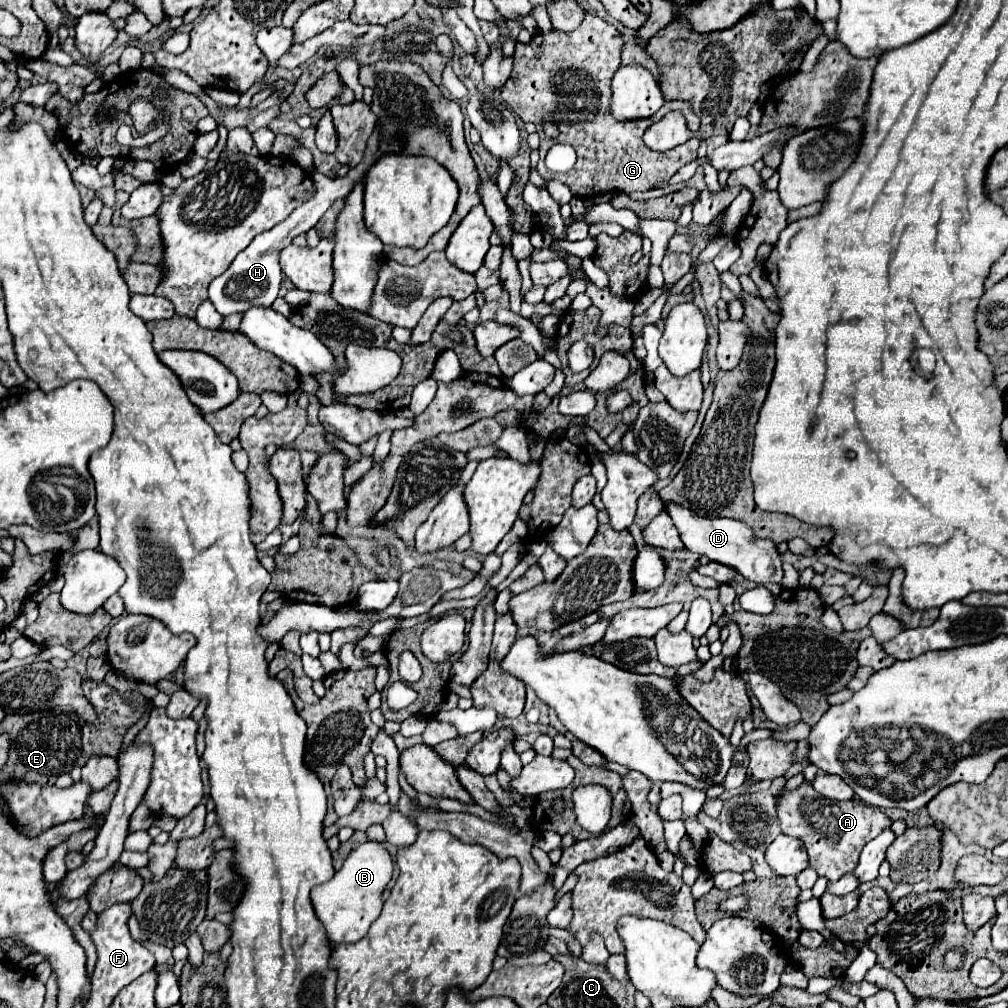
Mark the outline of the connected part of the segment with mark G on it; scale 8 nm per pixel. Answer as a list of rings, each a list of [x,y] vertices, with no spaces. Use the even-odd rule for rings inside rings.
[[[586,14],[582,24],[570,34],[552,30],[548,34],[536,34],[526,46],[516,44],[514,70],[508,82],[502,86],[502,100],[522,122],[540,126],[542,116],[550,116],[554,120],[560,136],[550,140],[540,134],[538,172],[544,178],[556,178],[564,182],[578,198],[594,198],[604,192],[644,192],[658,182],[668,182],[678,168],[696,160],[696,150],[700,144],[696,138],[676,146],[670,152],[652,152],[642,140],[648,126],[672,112],[668,102],[656,116],[648,120],[620,124],[608,116],[608,98],[612,94],[610,80],[620,68],[620,48],[622,34],[604,20]],[[554,142],[572,144],[578,154],[574,168],[566,174],[552,174],[544,166],[544,156]]]

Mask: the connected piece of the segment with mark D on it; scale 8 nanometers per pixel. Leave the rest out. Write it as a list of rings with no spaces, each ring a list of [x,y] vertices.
[[[668,502],[666,512],[674,518],[680,538],[690,552],[700,554],[700,556],[704,554],[710,562],[724,564],[724,566],[736,570],[746,580],[760,584],[760,586],[782,580],[782,562],[780,562],[780,554],[778,554],[774,542],[756,538],[754,530],[750,526],[746,526],[744,522],[738,522],[732,518],[702,518],[672,502]]]

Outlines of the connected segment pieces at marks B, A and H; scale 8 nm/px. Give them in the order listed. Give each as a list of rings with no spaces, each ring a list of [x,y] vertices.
[[[366,842],[354,848],[344,860],[342,868],[324,884],[314,886],[310,892],[312,906],[318,920],[322,922],[328,940],[334,944],[356,942],[366,936],[370,924],[380,916],[382,892],[392,878],[392,858],[388,850],[378,842]]]
[[[804,782],[792,792],[780,792],[780,796],[776,796],[776,810],[782,822],[782,834],[798,838],[808,852],[808,866],[830,882],[852,872],[864,844],[892,824],[882,810],[854,798],[846,802],[828,800],[814,792],[810,782]]]
[[[376,123],[372,136],[368,138],[368,148],[366,148],[364,160],[356,168],[352,168],[344,178],[334,180],[334,178],[328,178],[320,172],[312,172],[310,178],[316,186],[314,198],[308,200],[306,204],[302,204],[300,208],[296,208],[292,212],[292,216],[288,216],[284,222],[280,222],[272,230],[256,236],[256,240],[252,240],[252,244],[236,256],[232,266],[222,276],[212,280],[212,284],[208,288],[208,298],[216,306],[218,314],[230,316],[234,312],[244,312],[244,308],[252,308],[252,306],[272,306],[272,302],[278,296],[280,282],[282,282],[282,270],[280,270],[280,264],[278,264],[280,250],[286,248],[298,234],[306,234],[310,228],[314,228],[316,222],[322,218],[322,214],[334,204],[334,200],[348,196],[348,192],[356,184],[356,180],[360,180],[360,176],[364,176],[364,172],[370,168],[370,164],[374,160],[374,154],[376,154],[376,148],[378,148],[378,138],[380,138],[380,127]]]

